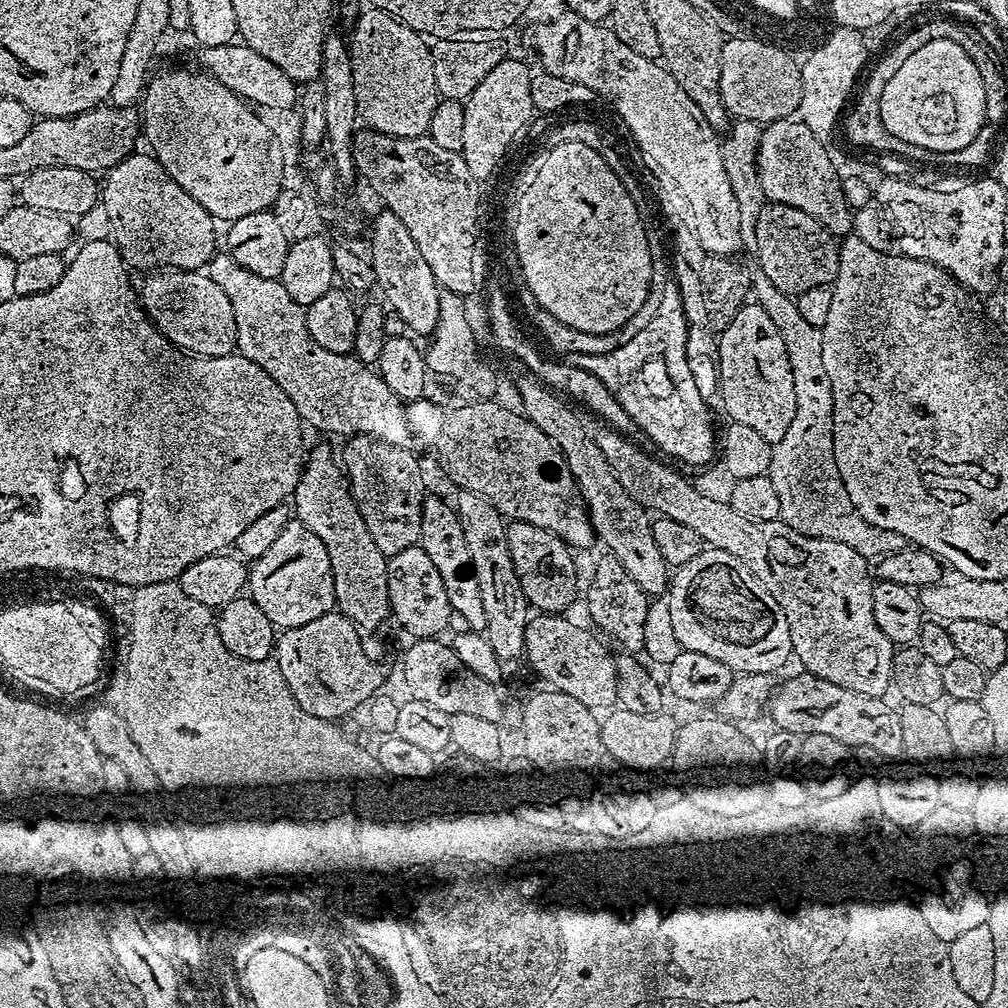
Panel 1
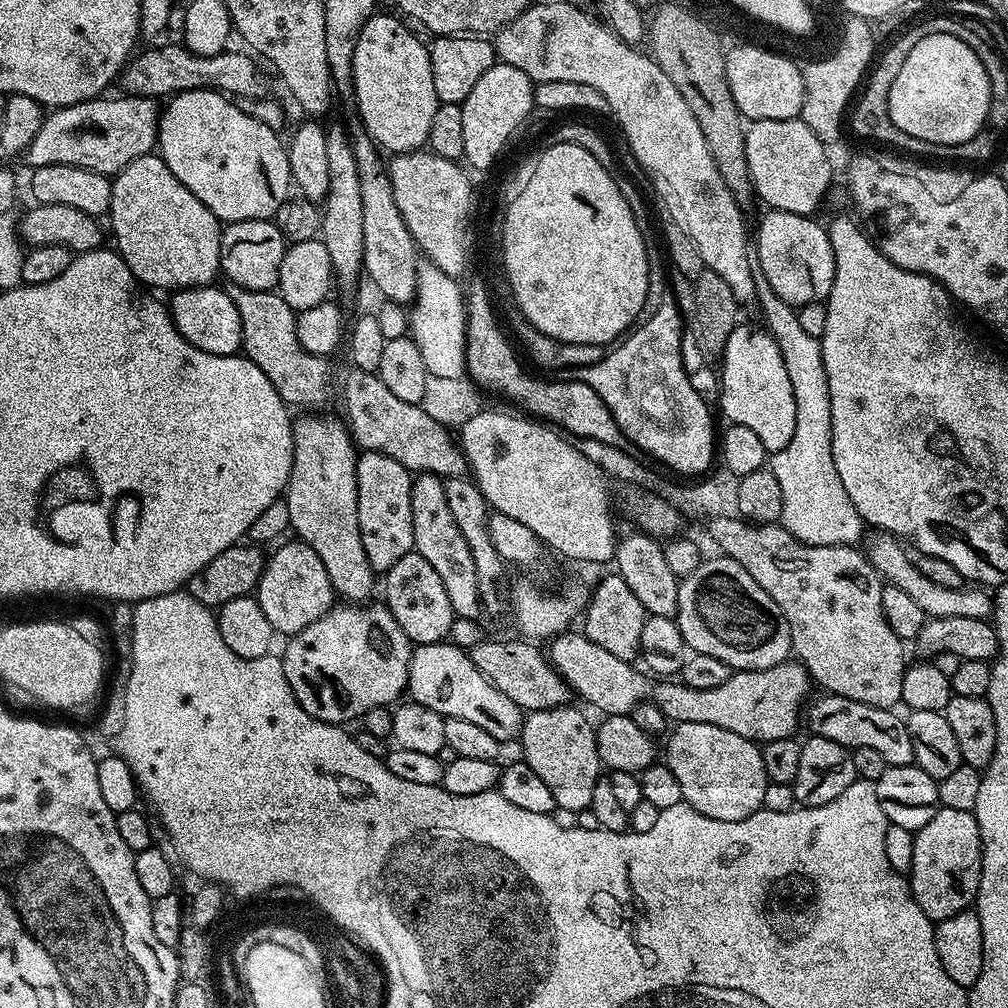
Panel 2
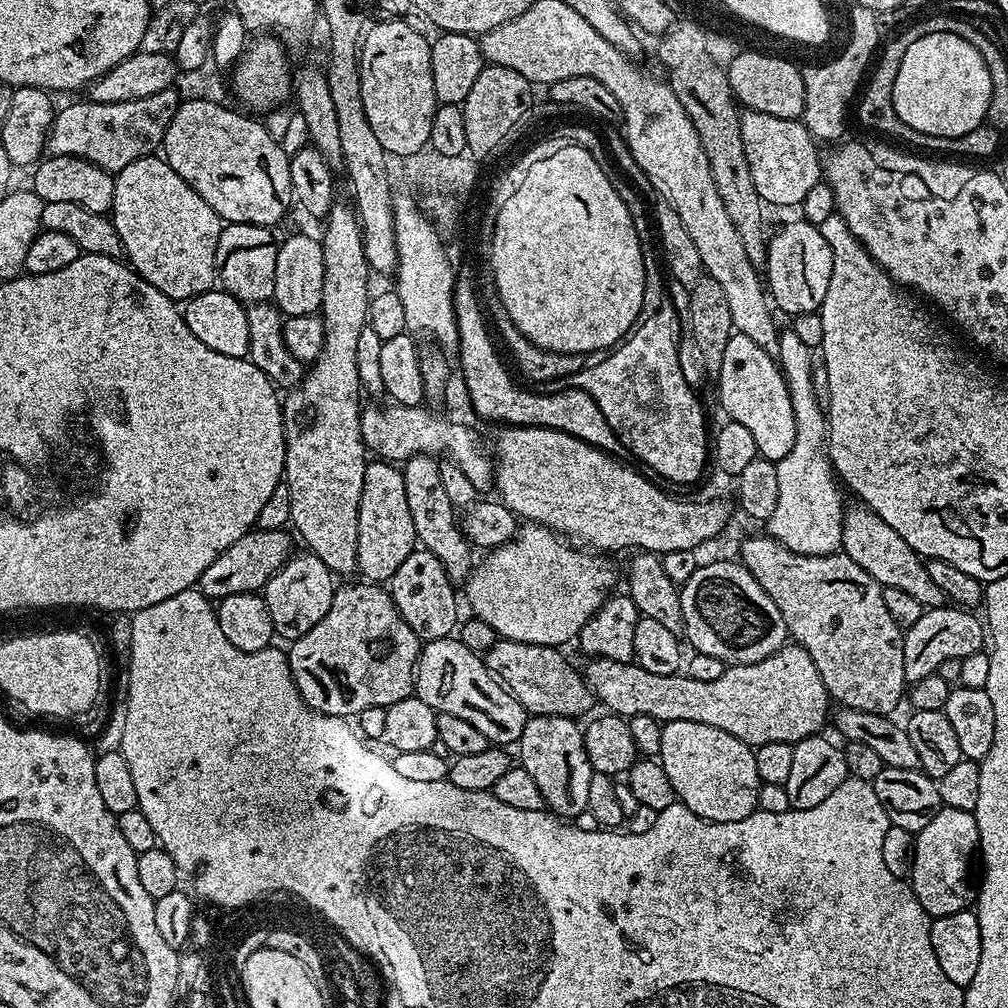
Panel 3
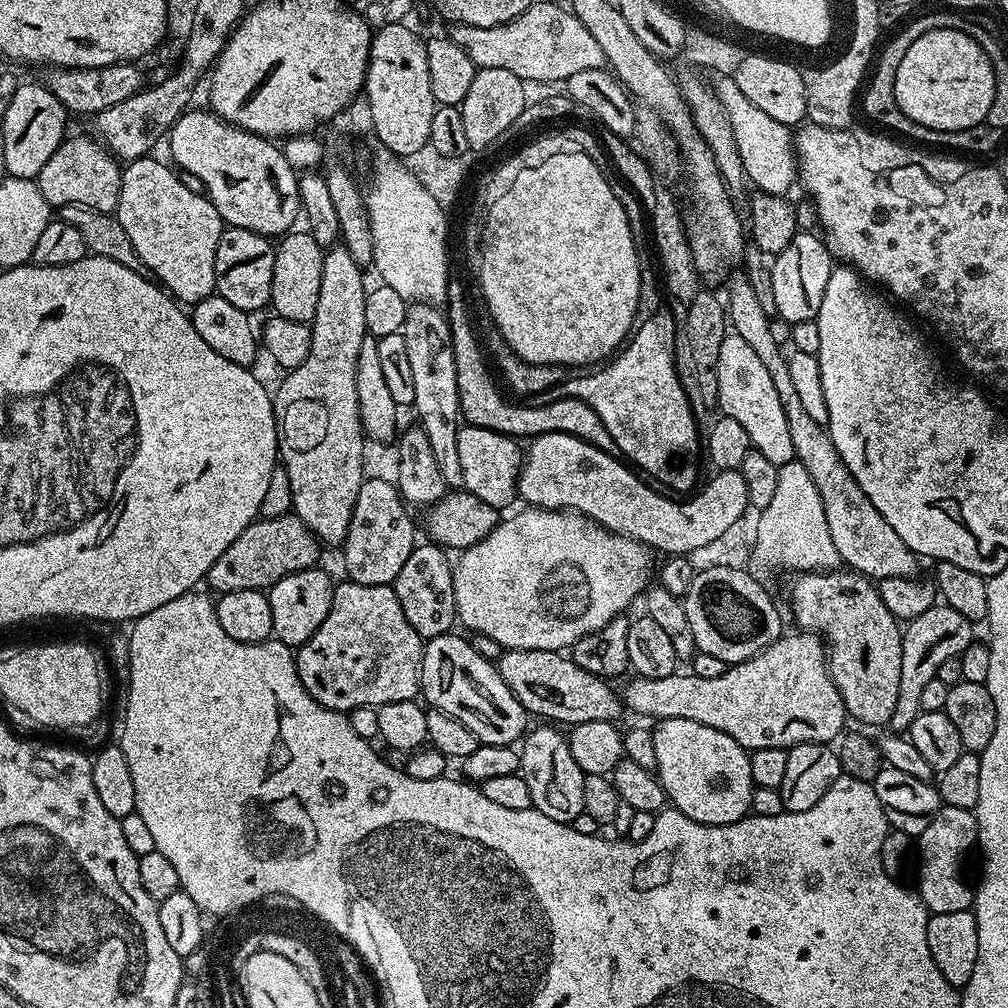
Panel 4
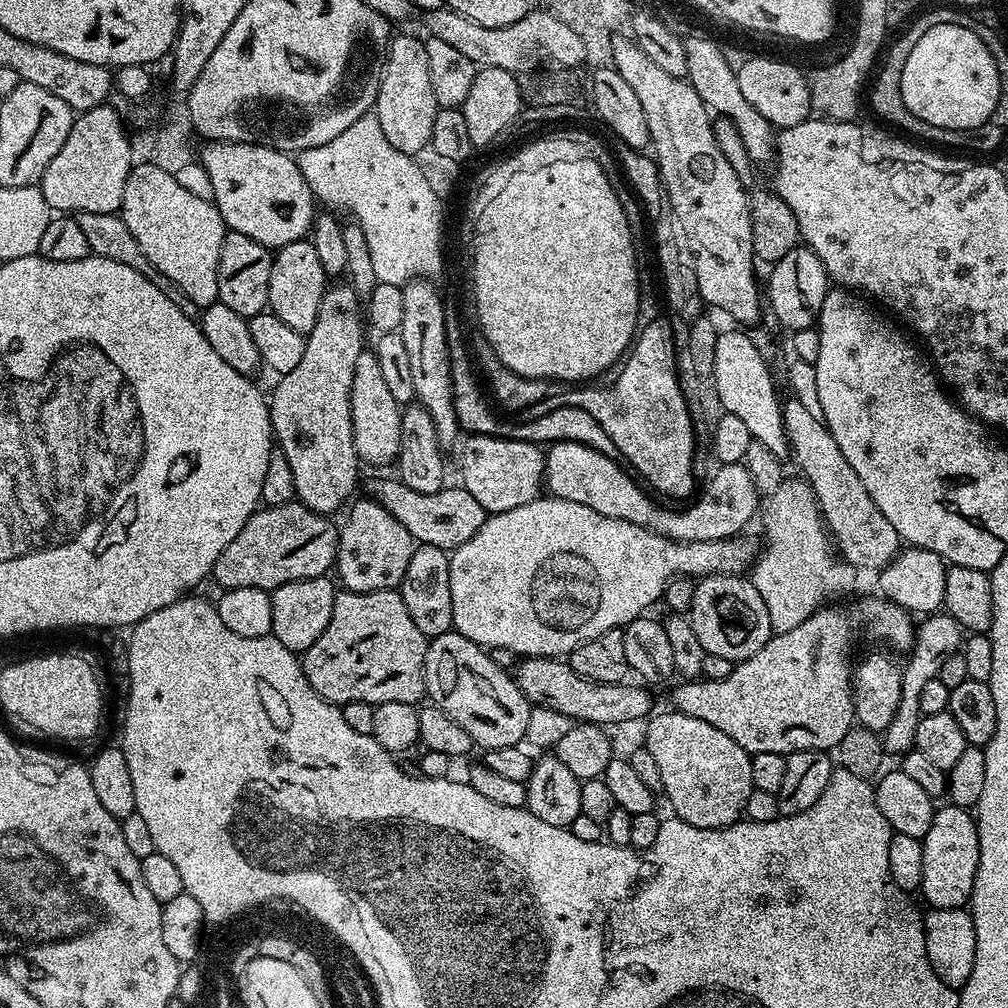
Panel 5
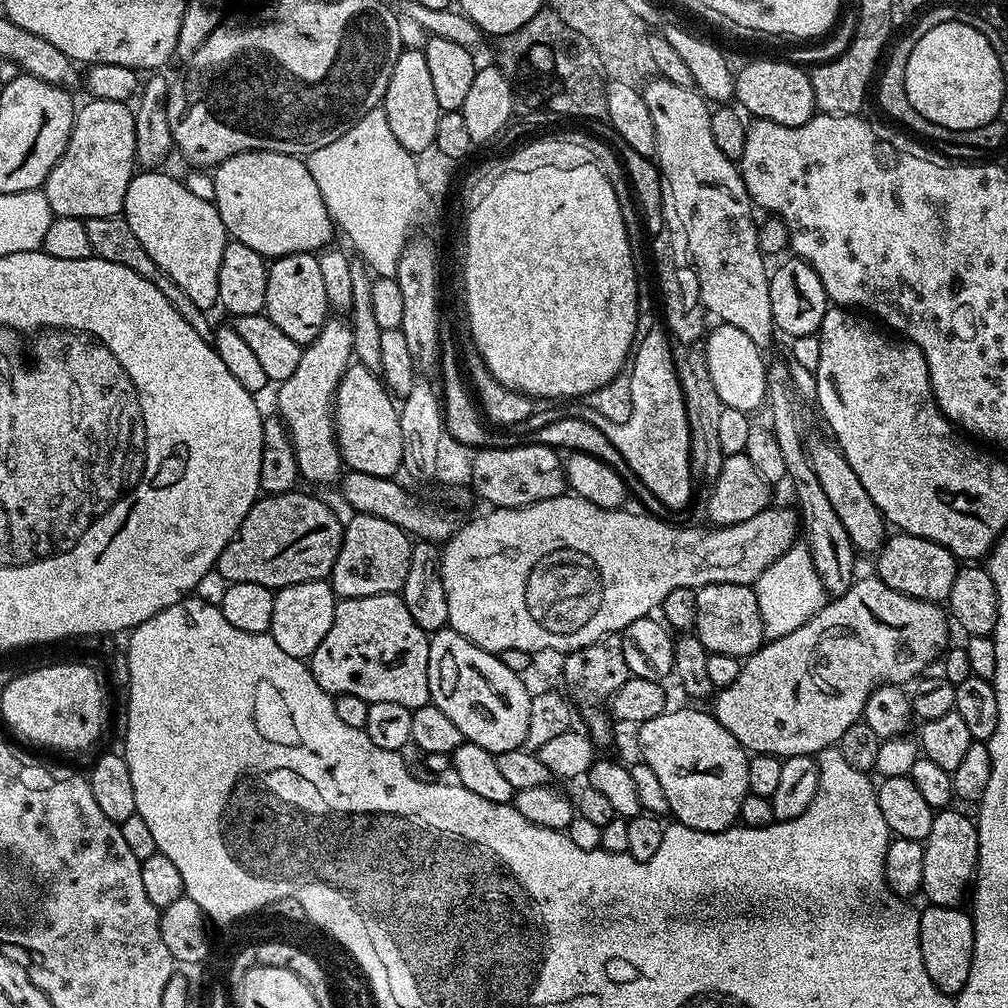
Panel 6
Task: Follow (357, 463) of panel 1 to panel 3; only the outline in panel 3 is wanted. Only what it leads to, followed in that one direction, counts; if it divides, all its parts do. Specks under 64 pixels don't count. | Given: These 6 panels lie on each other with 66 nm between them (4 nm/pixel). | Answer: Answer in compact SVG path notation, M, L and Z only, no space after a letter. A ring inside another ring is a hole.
M379 458L373 459L366 466L366 474L362 482L362 502L358 506L358 550L356 551L356 566L361 576L368 582L388 582L391 581L394 570L398 570L398 566L402 566L402 562L406 562L406 558L410 558L410 554L417 551L418 541L416 531L414 530L414 518L410 518L410 505L406 503L406 482L404 481L403 471L395 463L385 462Z

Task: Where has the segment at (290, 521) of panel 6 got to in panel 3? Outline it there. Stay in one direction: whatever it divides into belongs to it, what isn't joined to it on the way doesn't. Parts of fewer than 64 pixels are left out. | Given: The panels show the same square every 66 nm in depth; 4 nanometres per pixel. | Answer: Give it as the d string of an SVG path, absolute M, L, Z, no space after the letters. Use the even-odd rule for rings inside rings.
M283 528L247 532L242 538L238 538L238 542L234 542L234 546L222 550L222 554L218 554L218 558L214 558L210 566L206 566L206 570L200 575L199 591L213 602L230 594L260 592L268 579L293 555L293 537L288 537L288 534Z

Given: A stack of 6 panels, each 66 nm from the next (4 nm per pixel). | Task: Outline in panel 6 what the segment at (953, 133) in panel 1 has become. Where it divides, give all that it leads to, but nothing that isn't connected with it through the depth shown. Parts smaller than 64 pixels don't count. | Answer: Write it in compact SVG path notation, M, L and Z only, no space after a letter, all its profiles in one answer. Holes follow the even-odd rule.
M948 21L935 26L934 30L927 31L911 51L910 60L906 65L905 88L906 97L910 98L910 106L914 106L914 110L918 110L922 117L930 119L938 126L962 131L985 126L999 117L1006 83L1003 80L998 54L994 46L986 42L985 34L962 22Z

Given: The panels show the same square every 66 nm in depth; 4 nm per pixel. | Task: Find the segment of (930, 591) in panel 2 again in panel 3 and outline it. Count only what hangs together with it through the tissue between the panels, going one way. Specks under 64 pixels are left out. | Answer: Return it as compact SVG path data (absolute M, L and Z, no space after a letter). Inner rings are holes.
M854 504L845 511L841 549L873 577L881 587L903 590L927 608L941 608L946 597L931 578L927 563L892 526L861 504Z

